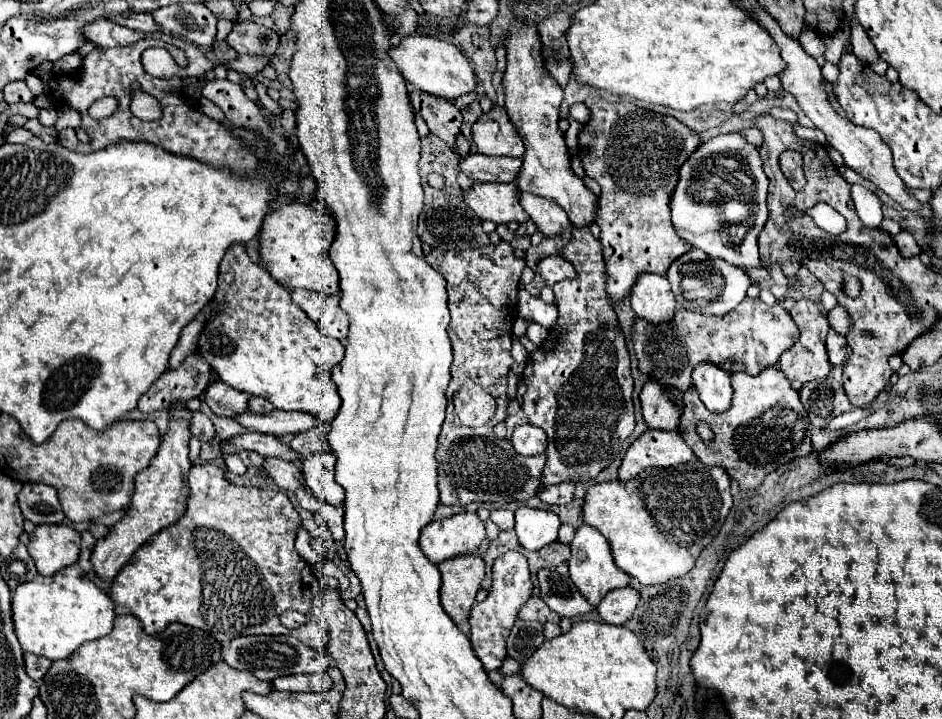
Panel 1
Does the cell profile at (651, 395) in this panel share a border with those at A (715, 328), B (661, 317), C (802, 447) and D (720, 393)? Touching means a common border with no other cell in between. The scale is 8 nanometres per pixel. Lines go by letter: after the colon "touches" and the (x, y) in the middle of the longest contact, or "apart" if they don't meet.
A: touches (659, 382)
B: apart
C: touches (679, 418)
D: apart

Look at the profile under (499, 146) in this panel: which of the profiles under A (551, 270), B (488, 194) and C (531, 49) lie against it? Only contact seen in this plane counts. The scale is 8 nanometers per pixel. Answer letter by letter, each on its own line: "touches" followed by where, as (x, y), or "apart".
A: apart
B: apart
C: touches (516, 131)

